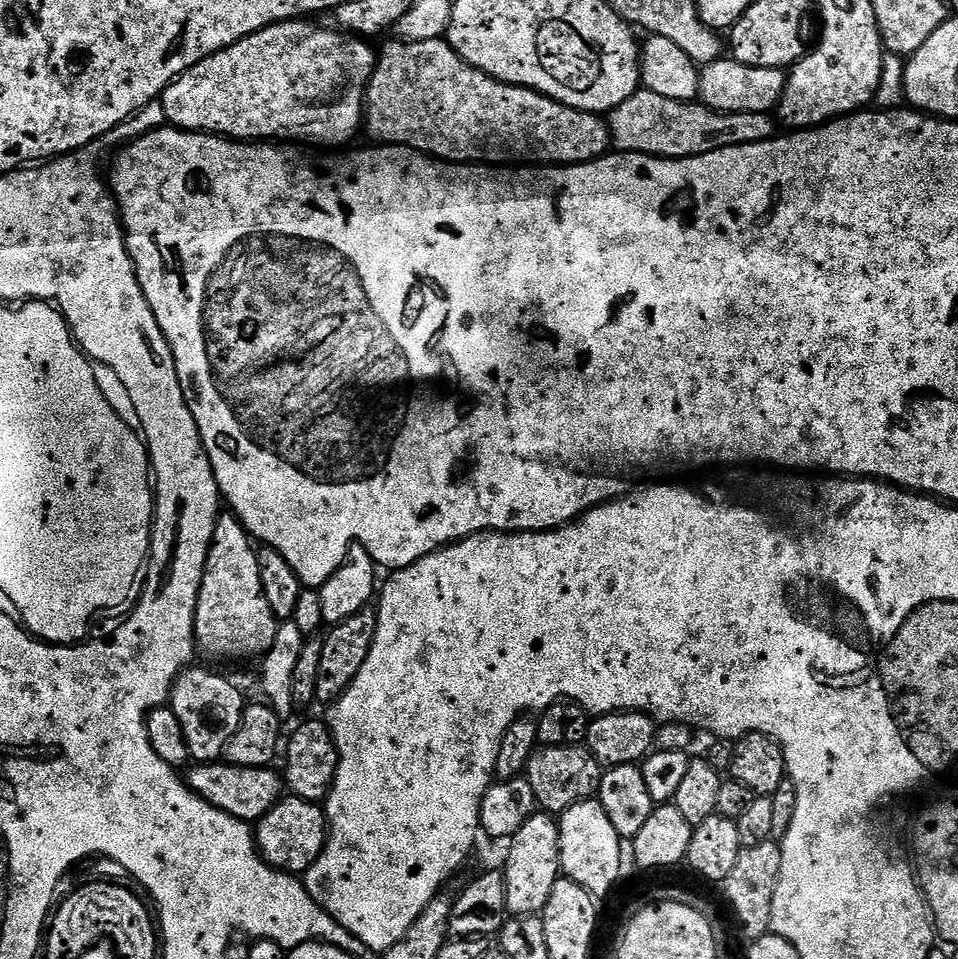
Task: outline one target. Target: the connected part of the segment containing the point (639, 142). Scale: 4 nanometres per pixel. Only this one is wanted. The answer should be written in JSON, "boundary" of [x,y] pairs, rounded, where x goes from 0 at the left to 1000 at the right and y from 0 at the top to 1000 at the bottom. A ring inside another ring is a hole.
{"boundary":[[[665,94],[649,111],[634,118],[639,138],[639,154],[648,158],[669,158],[672,163],[691,163],[711,167],[714,163],[732,163],[762,152],[779,152],[807,145],[811,126],[801,117],[762,119],[746,117],[734,106],[700,104],[675,94]]]}

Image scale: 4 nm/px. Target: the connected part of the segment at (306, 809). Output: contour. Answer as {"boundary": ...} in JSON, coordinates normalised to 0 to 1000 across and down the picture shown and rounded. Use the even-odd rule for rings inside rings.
{"boundary":[[[302,829],[270,855],[265,871],[270,889],[282,904],[292,909],[317,911],[336,891],[343,867],[342,848],[333,837]]]}

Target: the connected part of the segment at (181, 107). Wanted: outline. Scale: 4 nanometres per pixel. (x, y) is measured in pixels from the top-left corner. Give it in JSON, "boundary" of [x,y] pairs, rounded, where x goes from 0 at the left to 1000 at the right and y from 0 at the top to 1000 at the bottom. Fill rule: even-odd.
{"boundary":[[[322,19],[295,21],[292,25],[283,25],[257,40],[253,40],[239,50],[224,54],[222,58],[215,59],[207,65],[198,73],[194,73],[176,88],[170,100],[166,101],[171,113],[171,124],[181,133],[191,133],[193,138],[220,138],[227,142],[237,142],[239,146],[252,148],[317,148],[323,146],[326,150],[363,150],[372,142],[372,137],[377,137],[382,125],[382,93],[388,84],[388,75],[392,72],[394,55],[383,41],[360,35],[354,31],[342,29],[330,29],[326,33],[327,22]]]}

